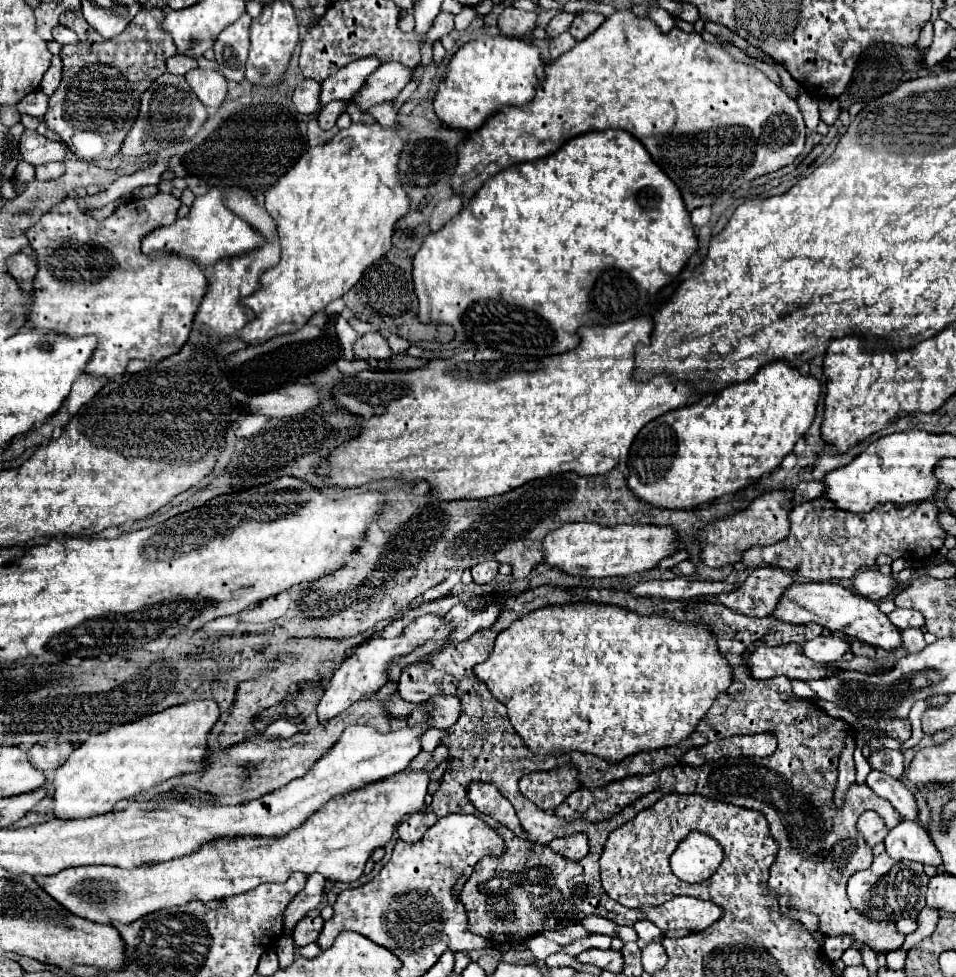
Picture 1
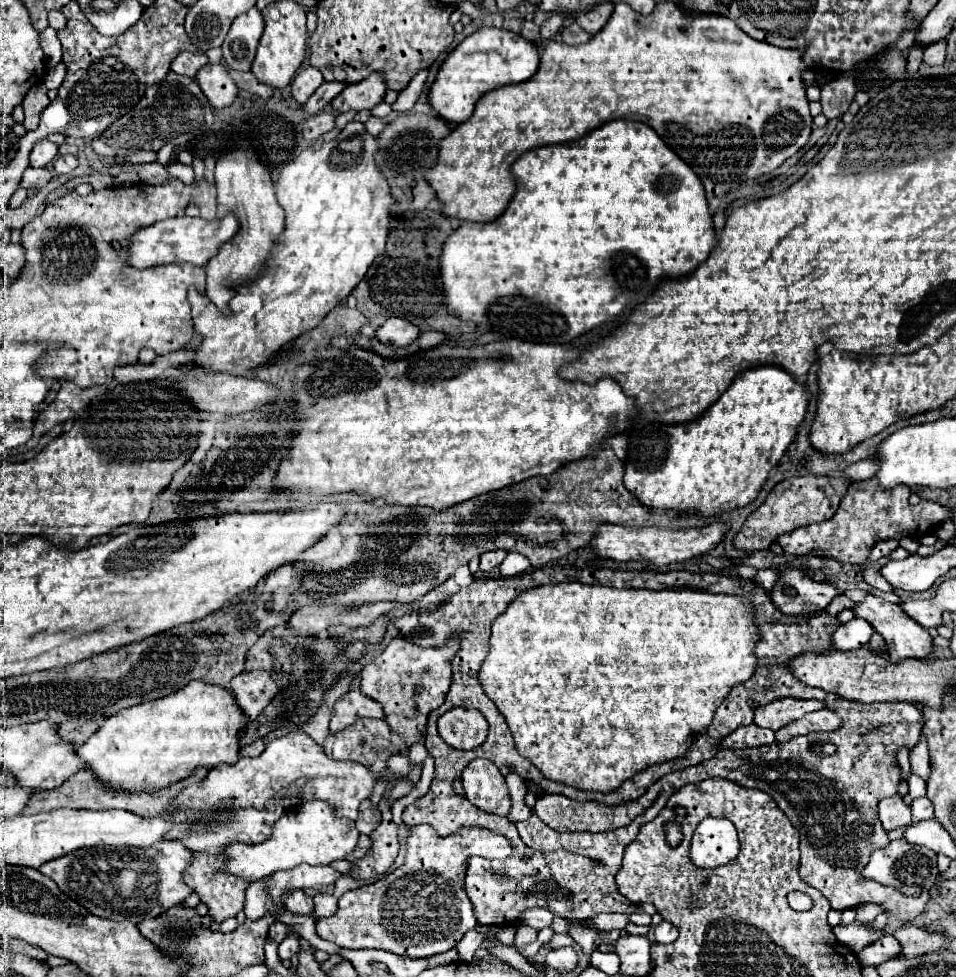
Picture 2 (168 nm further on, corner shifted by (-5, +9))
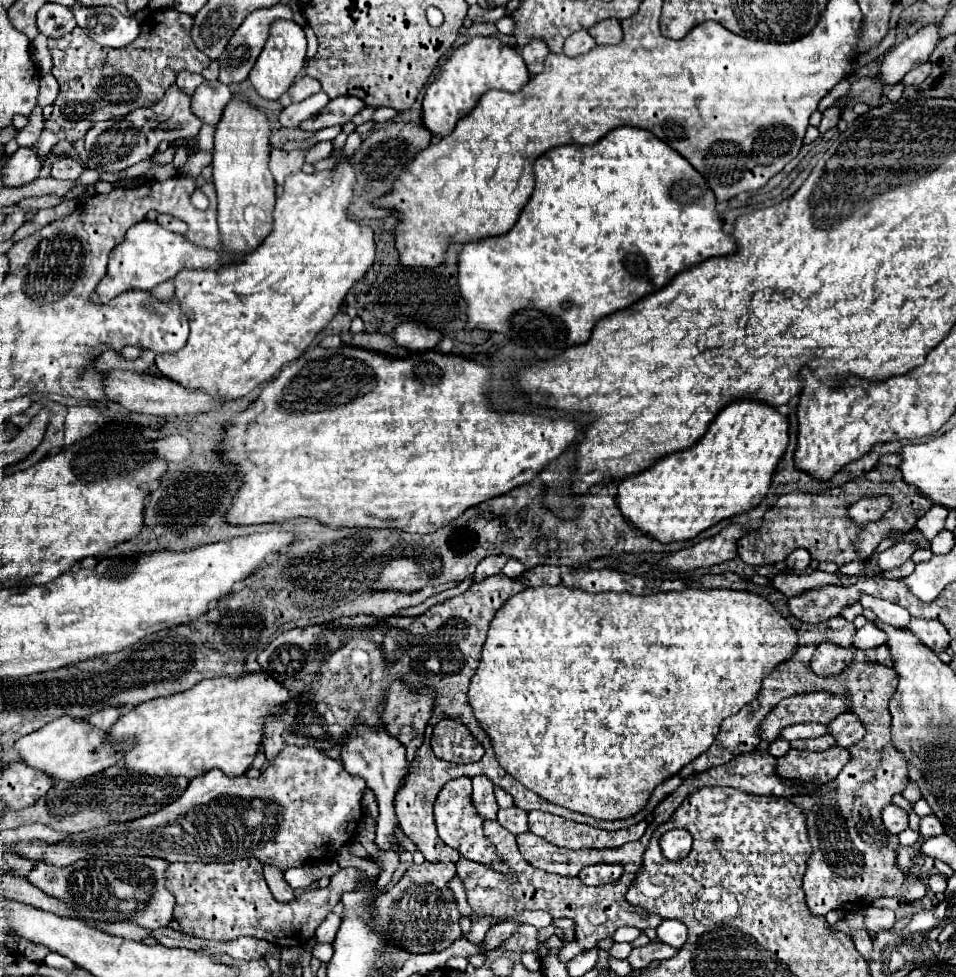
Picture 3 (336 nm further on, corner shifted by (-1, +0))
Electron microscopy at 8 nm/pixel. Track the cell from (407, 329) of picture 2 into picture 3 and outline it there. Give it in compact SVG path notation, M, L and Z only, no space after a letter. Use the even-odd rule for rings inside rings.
M401 324L399 328L395 328L395 342L403 348L409 350L433 350L439 340L441 340L441 332L427 328L427 326L419 326L419 324Z

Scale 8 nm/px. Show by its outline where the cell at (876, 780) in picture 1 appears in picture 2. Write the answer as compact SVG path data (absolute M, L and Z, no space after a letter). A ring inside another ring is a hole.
M919 797L919 799L913 799L911 803L911 813L913 813L913 819L915 821L921 821L921 819L931 819L933 817L933 805L927 797Z

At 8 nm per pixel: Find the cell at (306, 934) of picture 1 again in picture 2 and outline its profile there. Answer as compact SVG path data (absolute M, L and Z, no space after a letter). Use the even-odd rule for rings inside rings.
M295 891L295 895L287 897L287 911L295 913L295 915L315 915L315 903L309 895L305 895L303 891Z

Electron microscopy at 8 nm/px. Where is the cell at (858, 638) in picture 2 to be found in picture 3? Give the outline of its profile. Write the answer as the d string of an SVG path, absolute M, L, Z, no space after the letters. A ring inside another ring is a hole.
M867 622L855 634L855 648L859 648L859 650L871 650L871 648L877 648L883 644L887 644L887 634L873 622Z

